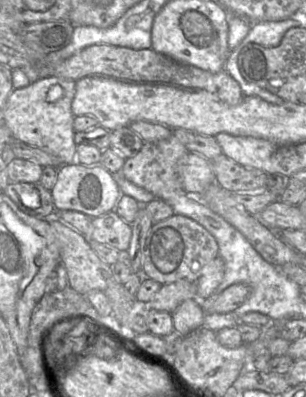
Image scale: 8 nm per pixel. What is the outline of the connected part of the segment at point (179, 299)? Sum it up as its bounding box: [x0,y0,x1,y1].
[145,279,196,314]

